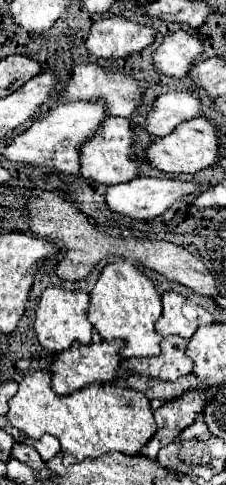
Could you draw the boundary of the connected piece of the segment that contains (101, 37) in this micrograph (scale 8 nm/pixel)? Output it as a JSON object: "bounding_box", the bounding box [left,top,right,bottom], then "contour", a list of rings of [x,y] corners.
{"bounding_box":[86,17,154,59],"contour":[[[124,17],[100,19],[86,37],[86,49],[98,59],[126,59],[154,43],[154,29],[136,25]]]}

